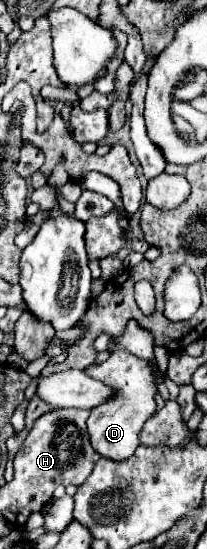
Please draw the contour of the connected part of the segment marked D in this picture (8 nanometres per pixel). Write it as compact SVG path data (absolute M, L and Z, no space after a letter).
M115 350L103 364L99 364L99 366L93 364L85 372L115 388L115 396L111 400L107 400L105 404L93 408L91 416L87 420L87 432L91 438L93 450L99 452L99 456L115 460L115 462L131 458L135 448L139 446L139 432L141 432L145 420L157 408L155 406L157 366L149 366L149 362L129 354L125 350Z

